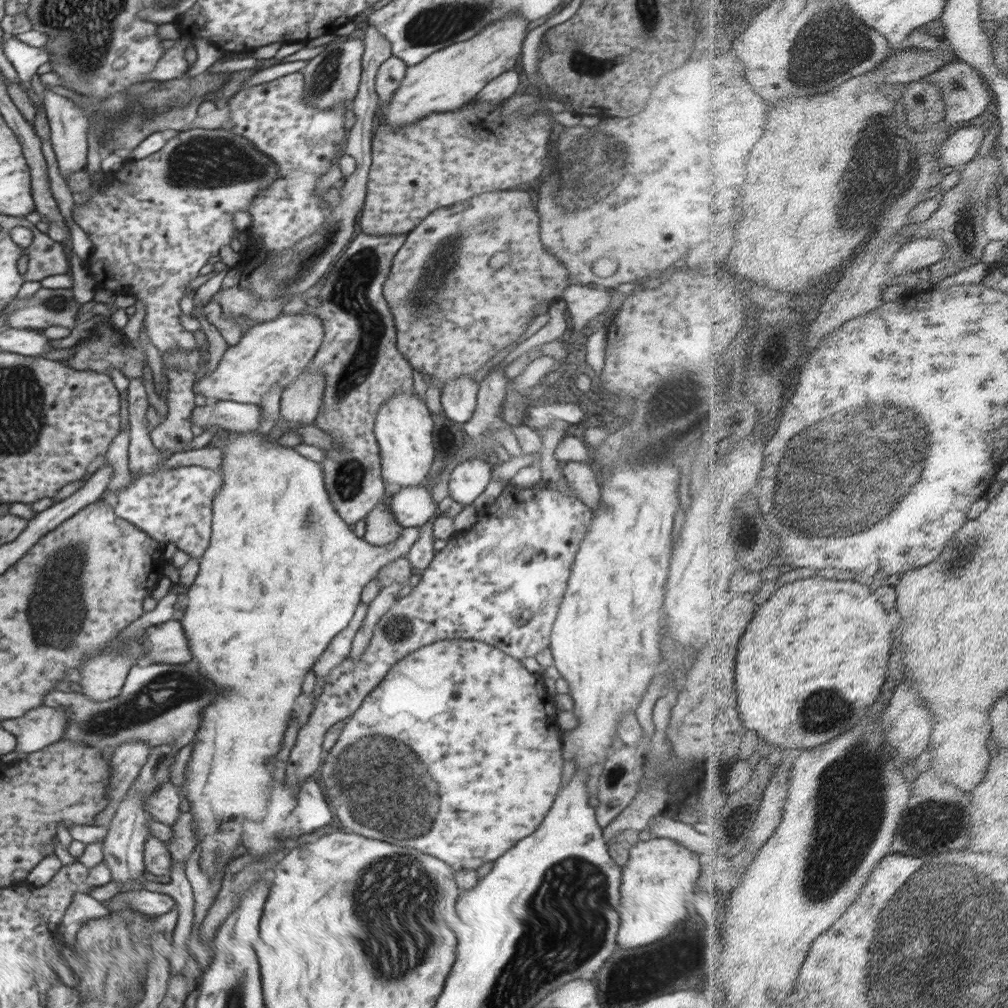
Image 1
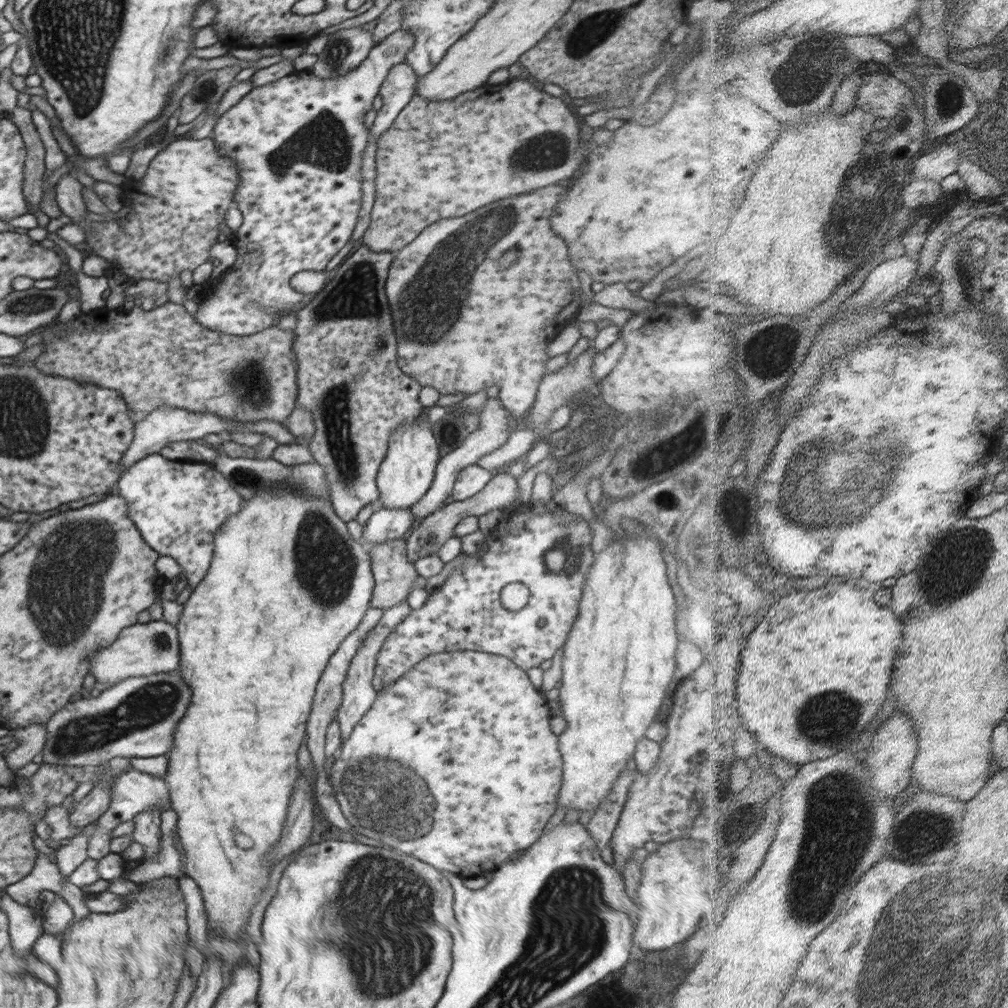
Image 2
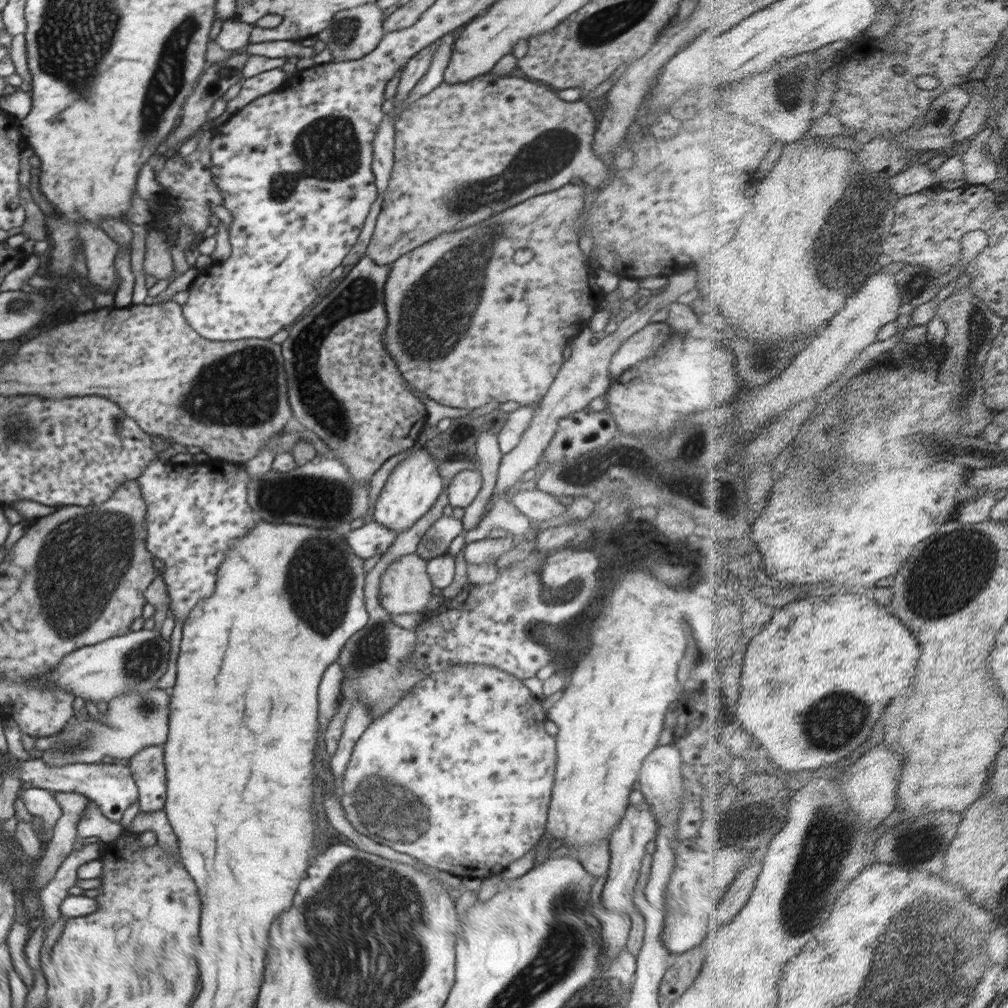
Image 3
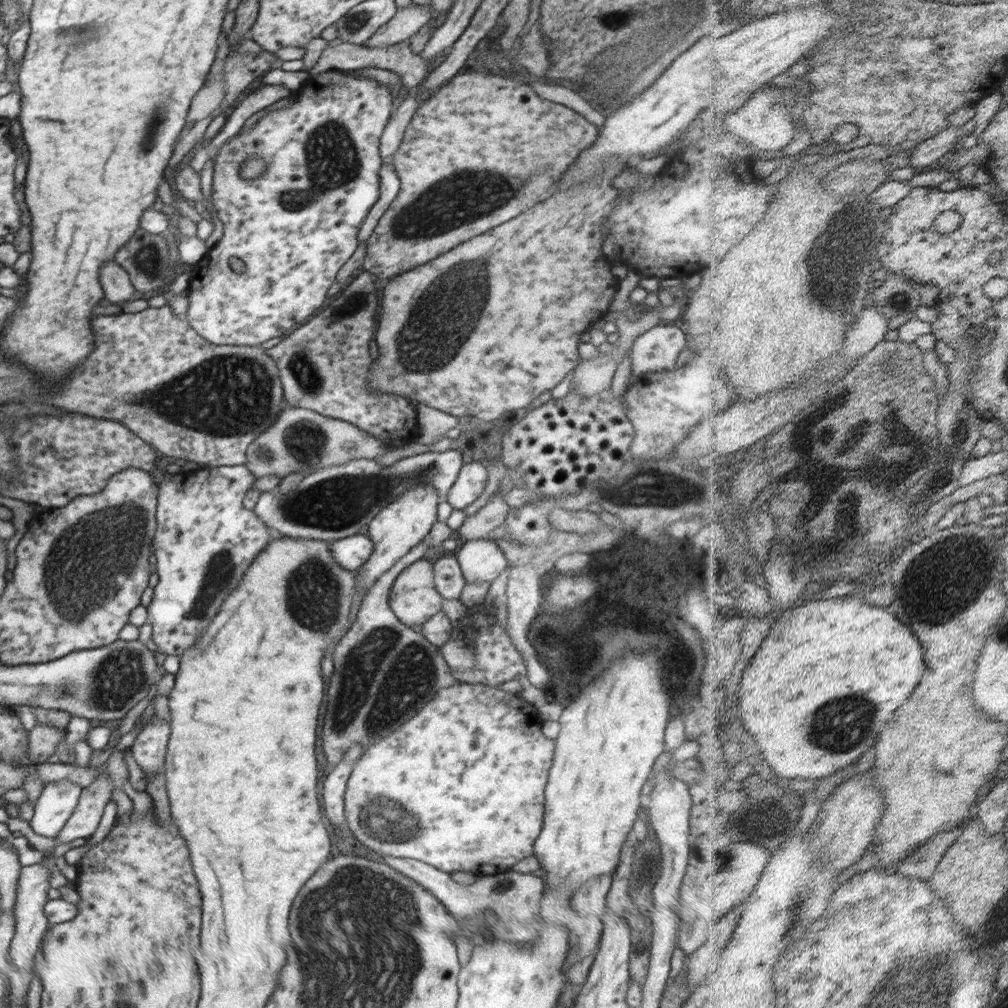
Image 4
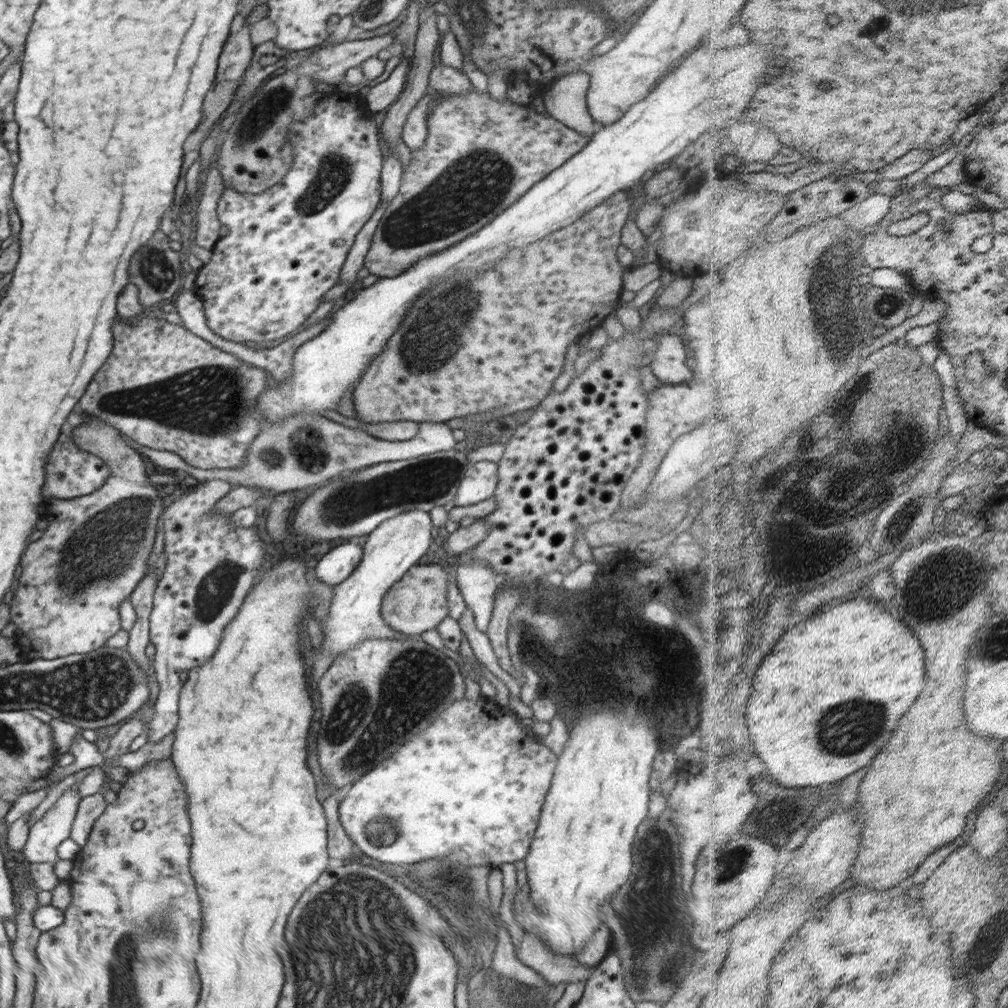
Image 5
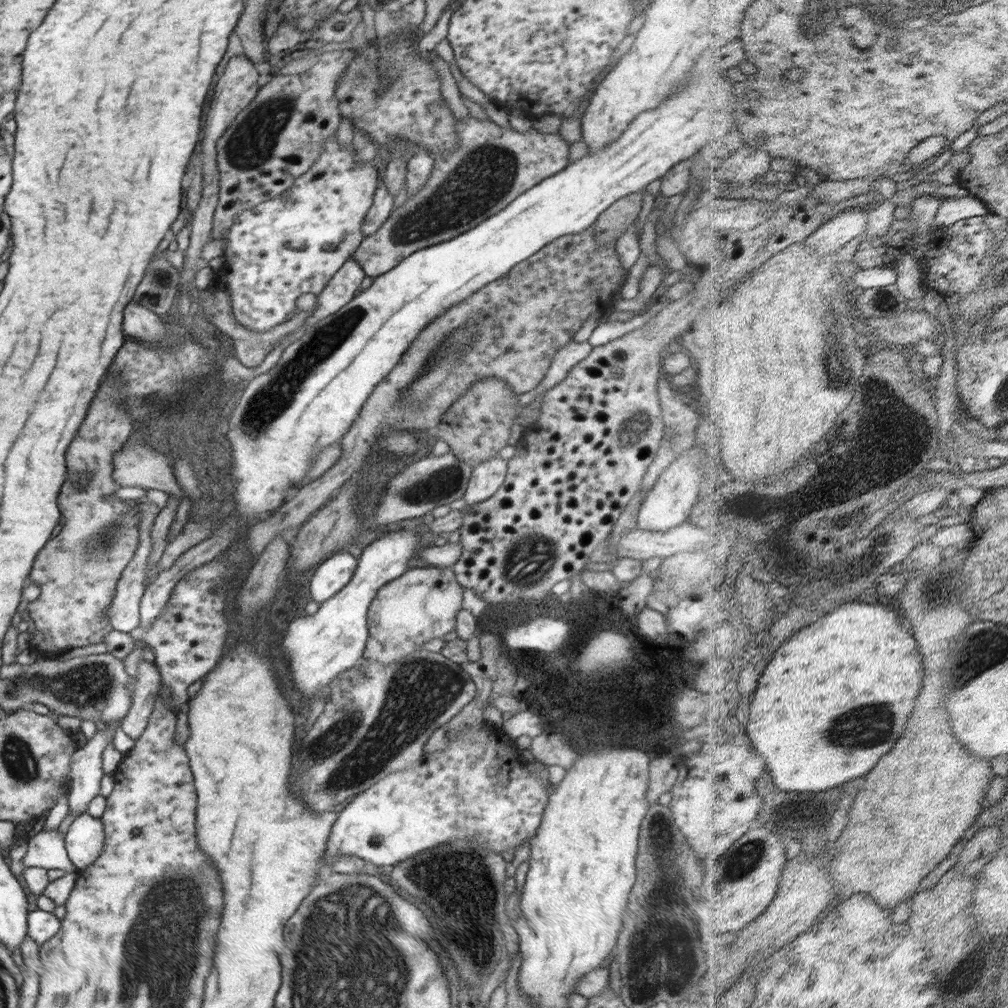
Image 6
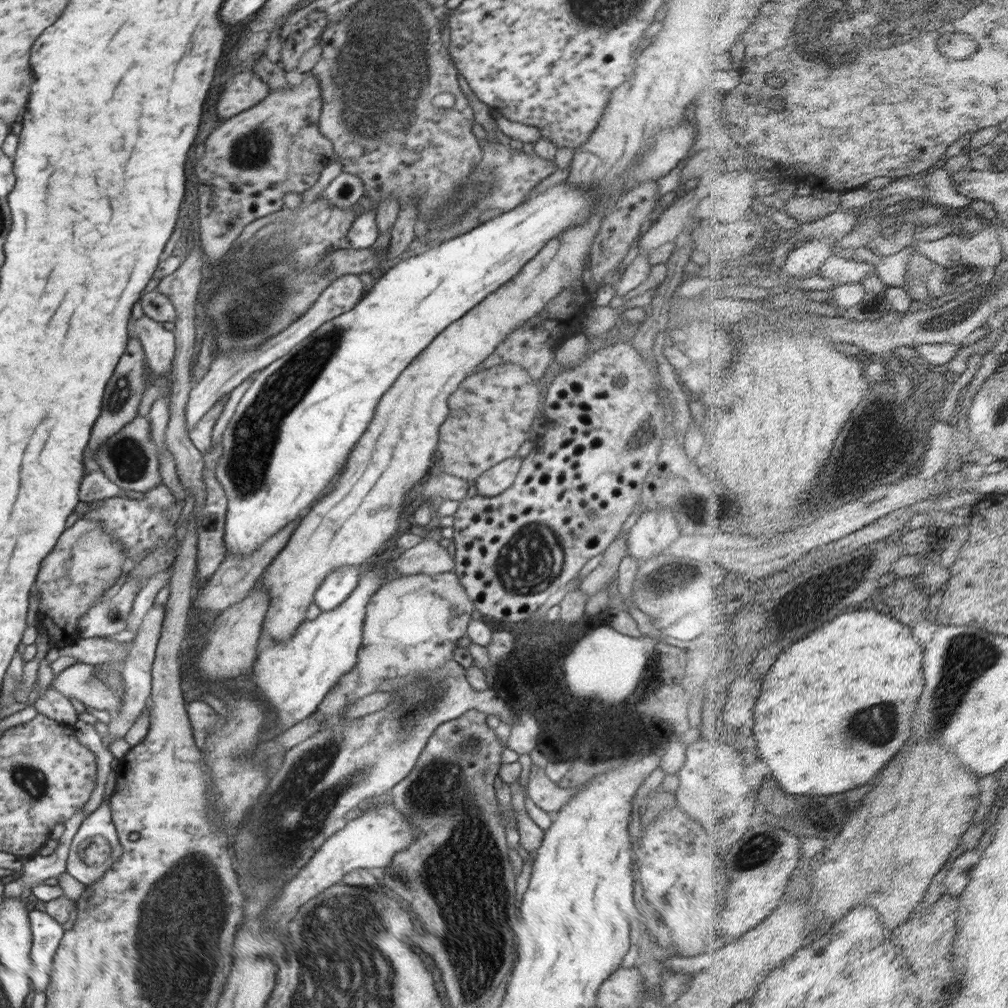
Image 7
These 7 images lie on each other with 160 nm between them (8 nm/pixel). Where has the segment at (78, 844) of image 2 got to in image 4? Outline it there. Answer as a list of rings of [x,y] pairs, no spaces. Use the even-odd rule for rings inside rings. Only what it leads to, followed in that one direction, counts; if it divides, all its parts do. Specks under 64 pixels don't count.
[[[107,764],[98,766],[99,775],[92,784],[81,789],[77,807],[72,816],[66,821],[62,830],[55,836],[57,843],[72,842],[78,838],[88,839],[96,832],[103,817],[105,806],[111,801],[111,780],[105,773]]]

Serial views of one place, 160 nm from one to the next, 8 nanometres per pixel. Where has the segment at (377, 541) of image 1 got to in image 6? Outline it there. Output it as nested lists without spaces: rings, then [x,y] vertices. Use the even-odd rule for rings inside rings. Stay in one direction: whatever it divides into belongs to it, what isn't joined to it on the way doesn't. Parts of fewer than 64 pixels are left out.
[[[416,567],[386,583],[368,609],[369,637],[362,659],[382,664],[402,663],[426,642],[442,639],[455,630],[456,615],[463,609],[463,591],[451,567]]]

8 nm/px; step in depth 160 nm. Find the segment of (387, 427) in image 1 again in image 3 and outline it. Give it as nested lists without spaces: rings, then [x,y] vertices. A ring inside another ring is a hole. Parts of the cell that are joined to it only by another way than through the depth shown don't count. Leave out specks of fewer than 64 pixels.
[[[425,448],[414,452],[394,467],[382,487],[374,506],[373,520],[396,532],[396,536],[408,530],[416,521],[430,511],[443,489],[443,478],[439,475],[438,461]]]

